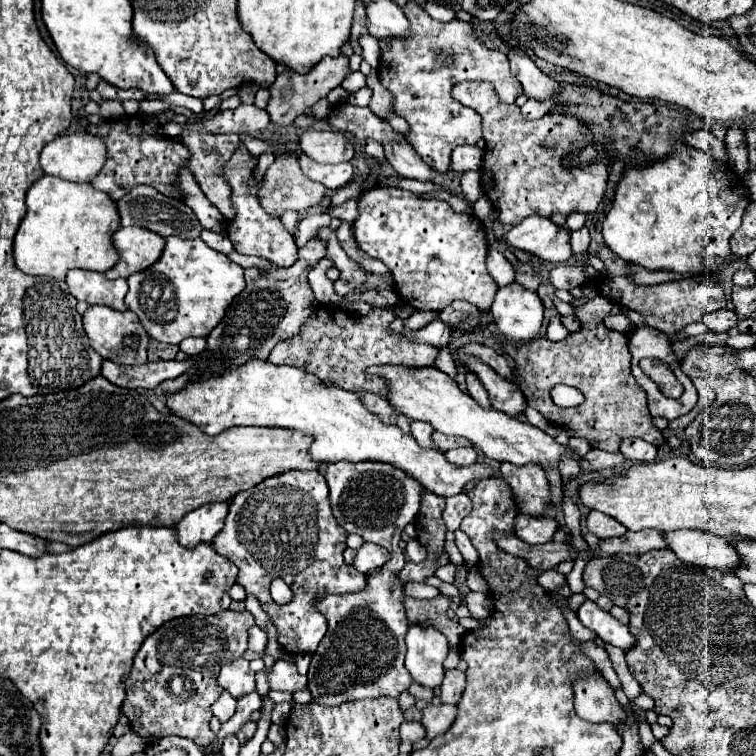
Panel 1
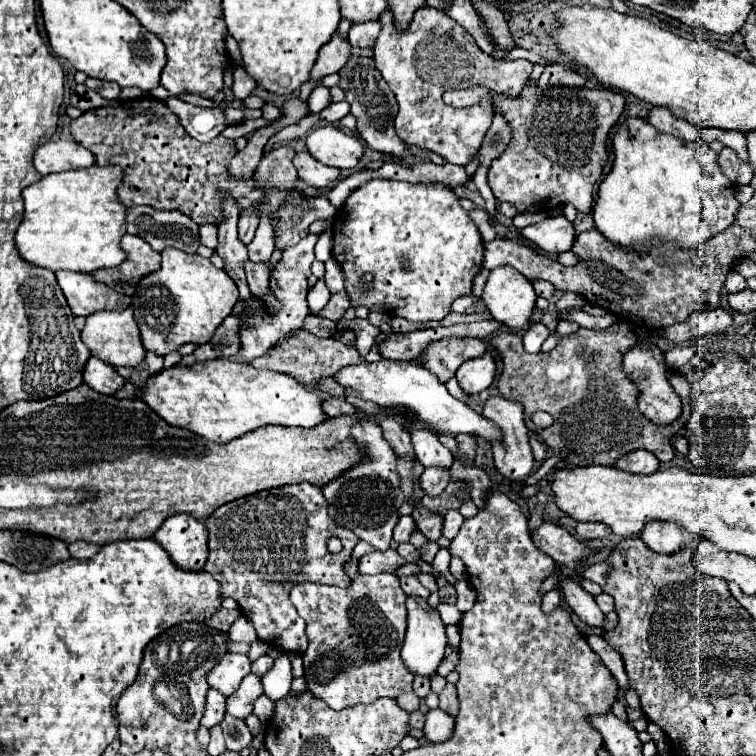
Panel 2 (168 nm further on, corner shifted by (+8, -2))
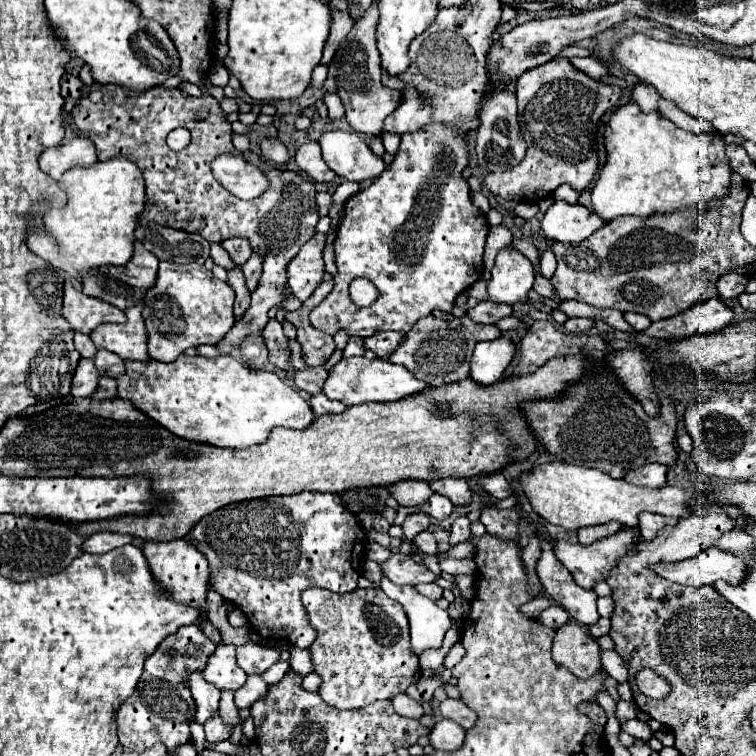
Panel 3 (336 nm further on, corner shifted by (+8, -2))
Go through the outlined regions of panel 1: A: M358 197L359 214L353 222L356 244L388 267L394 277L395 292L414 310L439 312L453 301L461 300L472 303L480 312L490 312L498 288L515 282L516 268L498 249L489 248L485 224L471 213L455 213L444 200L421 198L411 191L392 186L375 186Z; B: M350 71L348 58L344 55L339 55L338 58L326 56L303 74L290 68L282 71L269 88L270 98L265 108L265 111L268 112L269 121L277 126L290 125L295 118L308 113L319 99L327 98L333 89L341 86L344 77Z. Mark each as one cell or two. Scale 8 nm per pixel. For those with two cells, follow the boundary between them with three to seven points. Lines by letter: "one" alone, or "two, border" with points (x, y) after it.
A: two, border (489, 248), (485, 258), (486, 270), (499, 286)
B: one

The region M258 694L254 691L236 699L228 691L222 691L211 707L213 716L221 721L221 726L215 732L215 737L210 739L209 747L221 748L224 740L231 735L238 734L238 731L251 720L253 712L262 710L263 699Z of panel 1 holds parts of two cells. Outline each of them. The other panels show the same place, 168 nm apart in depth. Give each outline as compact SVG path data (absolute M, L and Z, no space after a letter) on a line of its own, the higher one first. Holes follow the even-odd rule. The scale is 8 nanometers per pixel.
M222 691L220 697L217 697L211 707L213 716L216 716L221 722L229 721L235 712L236 702L236 698L232 697L228 691Z
M254 691L236 699L237 705L233 717L229 721L221 722L220 729L215 732L215 737L210 739L209 747L221 748L224 740L227 740L231 735L238 734L238 731L251 720L253 712L262 710L263 699L258 694L257 691Z

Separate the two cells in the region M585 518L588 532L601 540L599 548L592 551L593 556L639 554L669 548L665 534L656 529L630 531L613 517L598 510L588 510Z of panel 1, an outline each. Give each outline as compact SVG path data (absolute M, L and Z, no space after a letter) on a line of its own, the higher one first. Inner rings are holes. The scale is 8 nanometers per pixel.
M588 510L586 527L588 532L594 534L600 540L608 540L615 537L623 537L629 530L606 513L598 510Z
M656 529L628 531L623 537L601 540L599 548L592 551L593 556L614 555L616 553L639 554L648 551L668 549L667 538Z

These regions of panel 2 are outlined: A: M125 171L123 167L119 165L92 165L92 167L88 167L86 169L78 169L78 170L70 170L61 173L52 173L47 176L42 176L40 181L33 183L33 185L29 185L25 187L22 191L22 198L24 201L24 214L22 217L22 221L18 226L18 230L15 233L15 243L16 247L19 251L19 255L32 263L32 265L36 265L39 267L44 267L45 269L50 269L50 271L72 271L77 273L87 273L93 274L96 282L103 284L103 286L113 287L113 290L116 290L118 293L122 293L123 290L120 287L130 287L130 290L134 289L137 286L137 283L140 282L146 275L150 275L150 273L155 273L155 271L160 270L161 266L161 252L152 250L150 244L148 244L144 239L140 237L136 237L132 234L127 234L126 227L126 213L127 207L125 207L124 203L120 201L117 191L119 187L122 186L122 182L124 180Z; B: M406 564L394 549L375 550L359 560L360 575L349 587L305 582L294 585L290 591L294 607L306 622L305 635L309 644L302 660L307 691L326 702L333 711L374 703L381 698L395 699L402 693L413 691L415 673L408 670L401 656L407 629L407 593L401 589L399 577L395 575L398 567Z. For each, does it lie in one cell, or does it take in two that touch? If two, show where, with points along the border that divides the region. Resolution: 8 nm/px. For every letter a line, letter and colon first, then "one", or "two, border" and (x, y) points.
A: two, border (126, 234), (119, 243), (125, 252), (125, 259), (117, 266), (99, 268), (93, 274)
B: two, border (360, 574), (373, 575), (384, 572), (394, 574)

